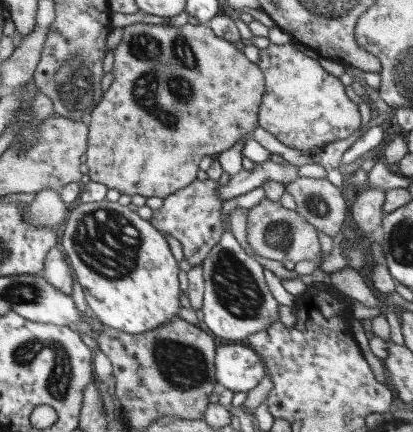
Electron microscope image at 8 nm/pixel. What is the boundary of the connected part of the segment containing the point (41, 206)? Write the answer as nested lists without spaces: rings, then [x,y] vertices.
[[[45,189],[35,192],[30,203],[22,203],[22,218],[26,223],[59,227],[63,225],[70,207],[61,199],[60,192]]]

